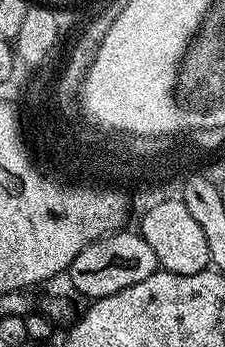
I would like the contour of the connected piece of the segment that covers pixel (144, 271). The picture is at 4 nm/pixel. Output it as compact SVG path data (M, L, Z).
M137 232L125 233L106 234L104 238L87 244L87 248L83 248L83 252L79 252L79 256L75 256L75 260L69 265L67 278L73 281L73 286L79 293L86 294L86 299L96 300L115 292L123 292L123 288L139 284L147 280L147 276L157 273L159 267L155 252L151 252L147 240L143 240Z

